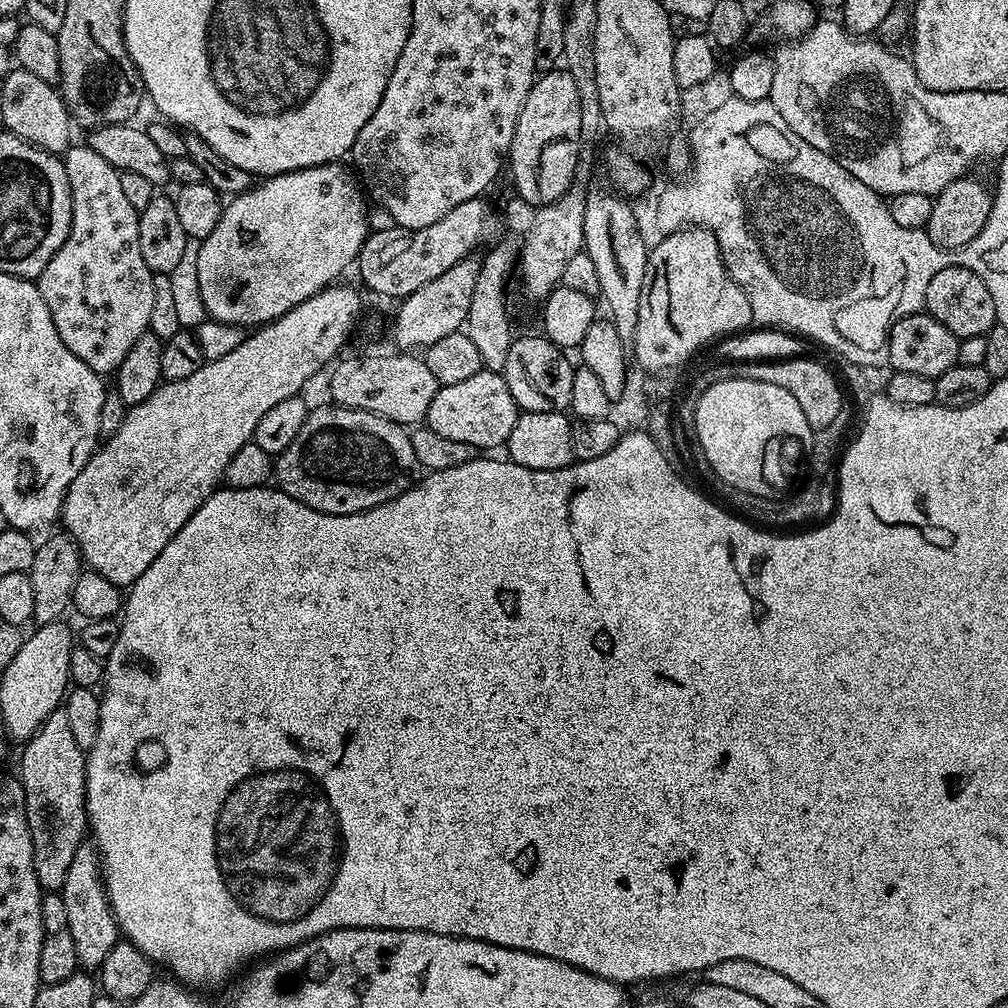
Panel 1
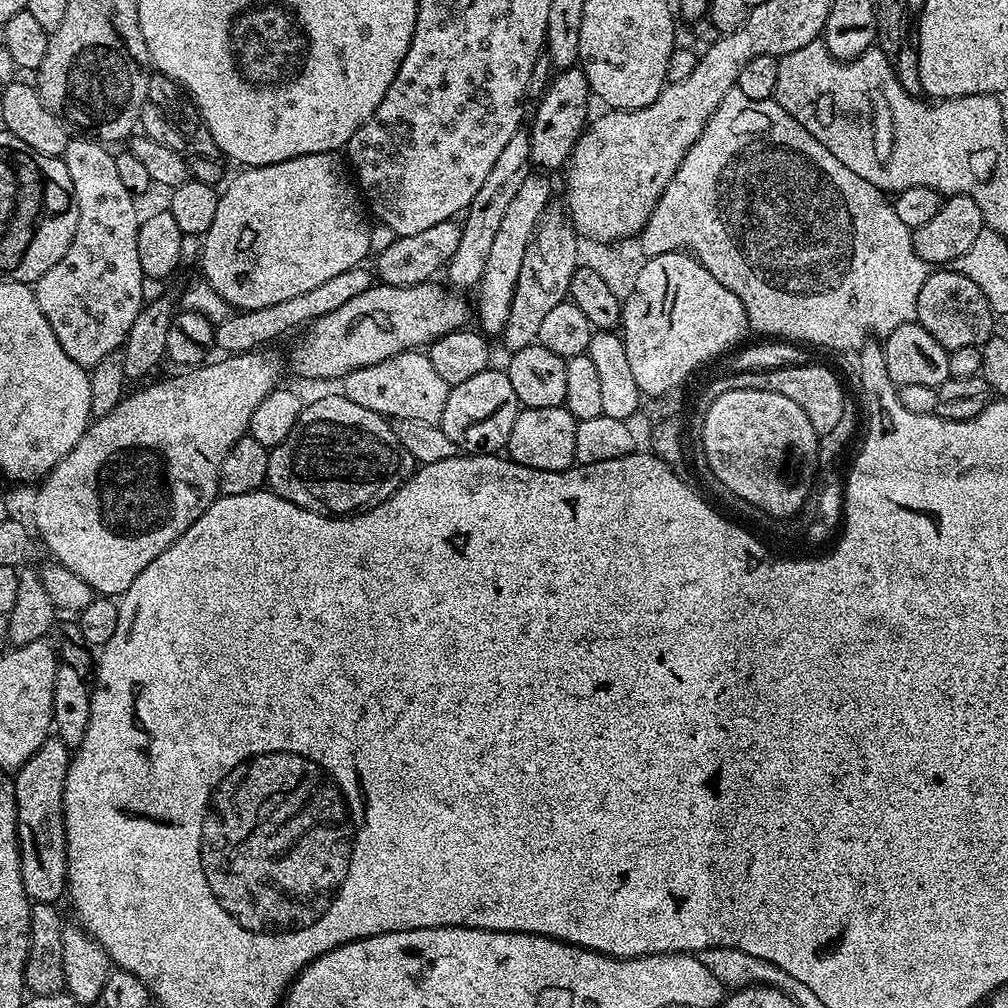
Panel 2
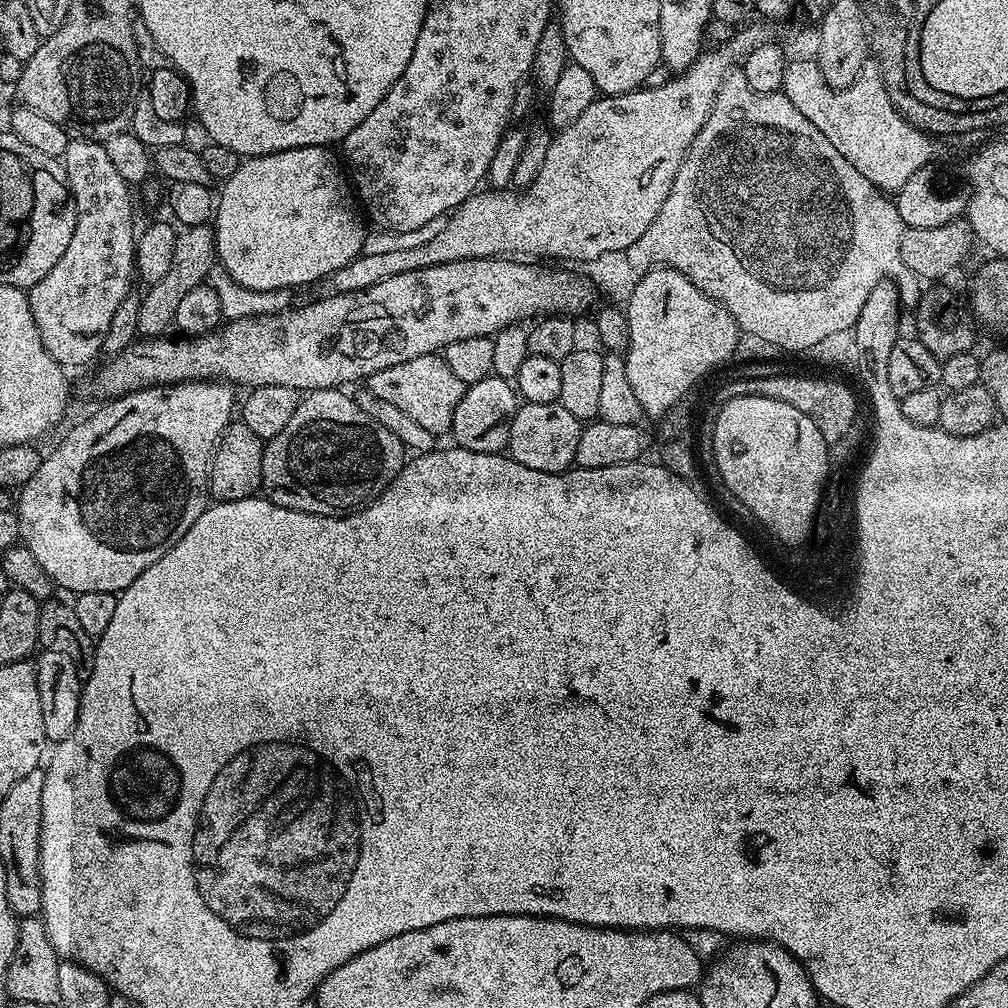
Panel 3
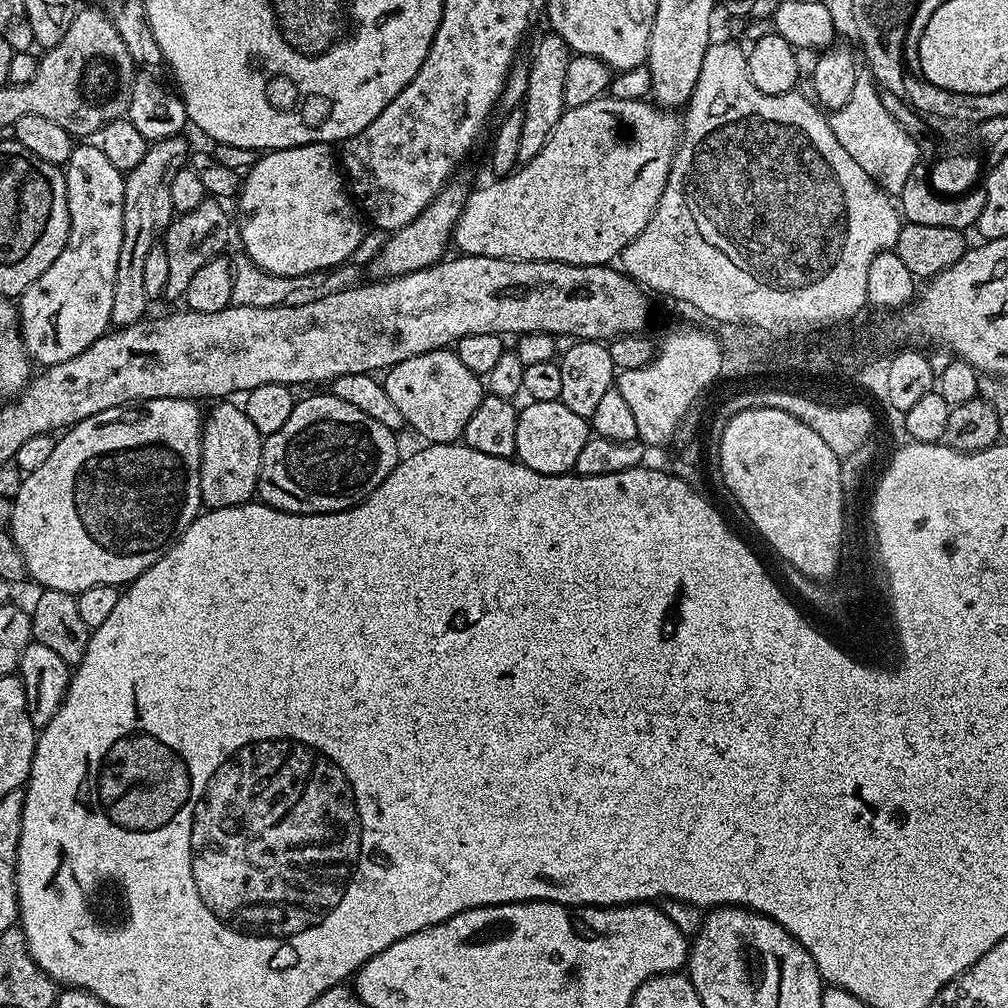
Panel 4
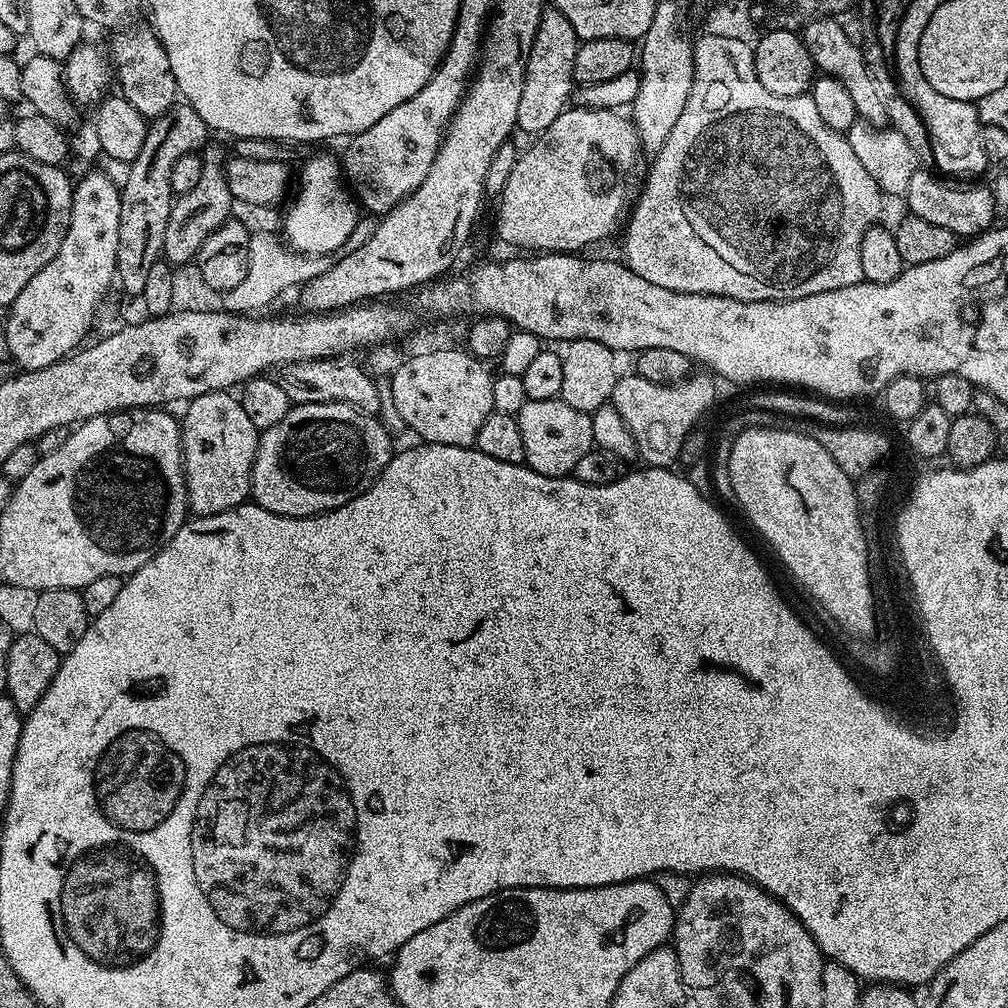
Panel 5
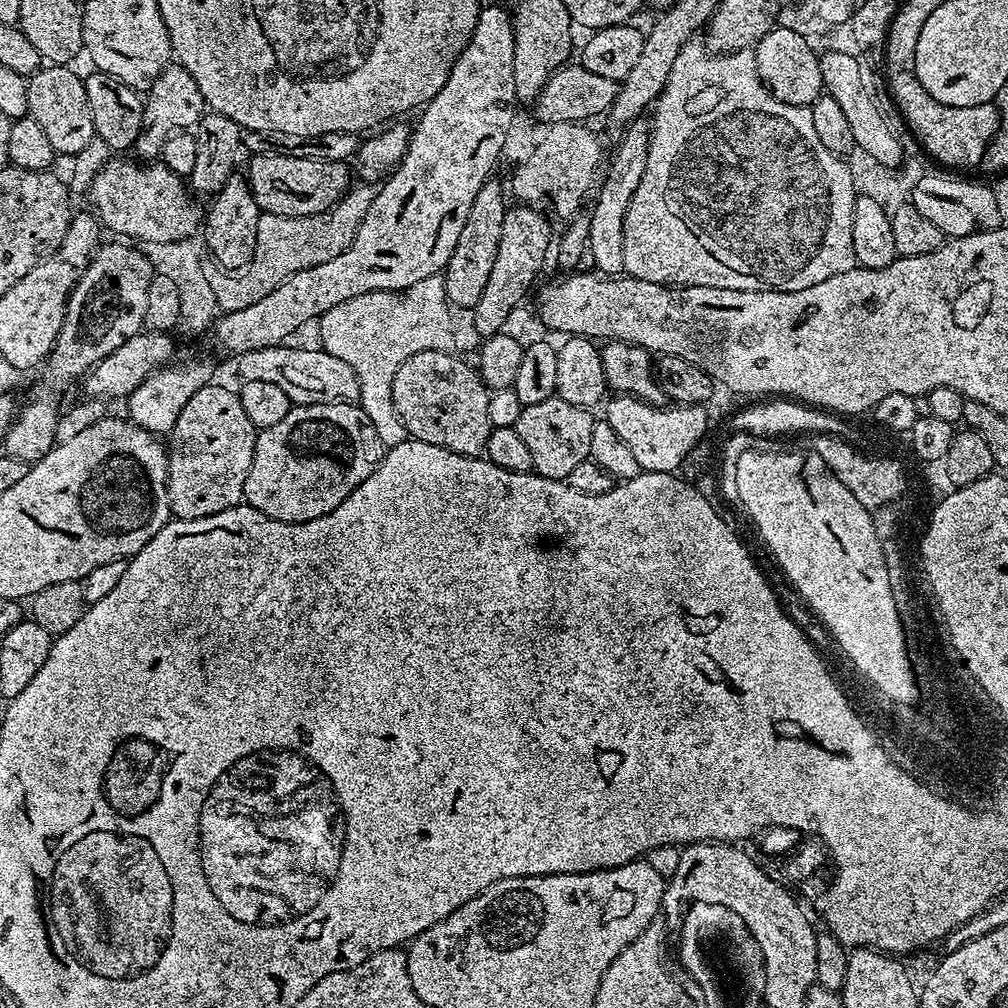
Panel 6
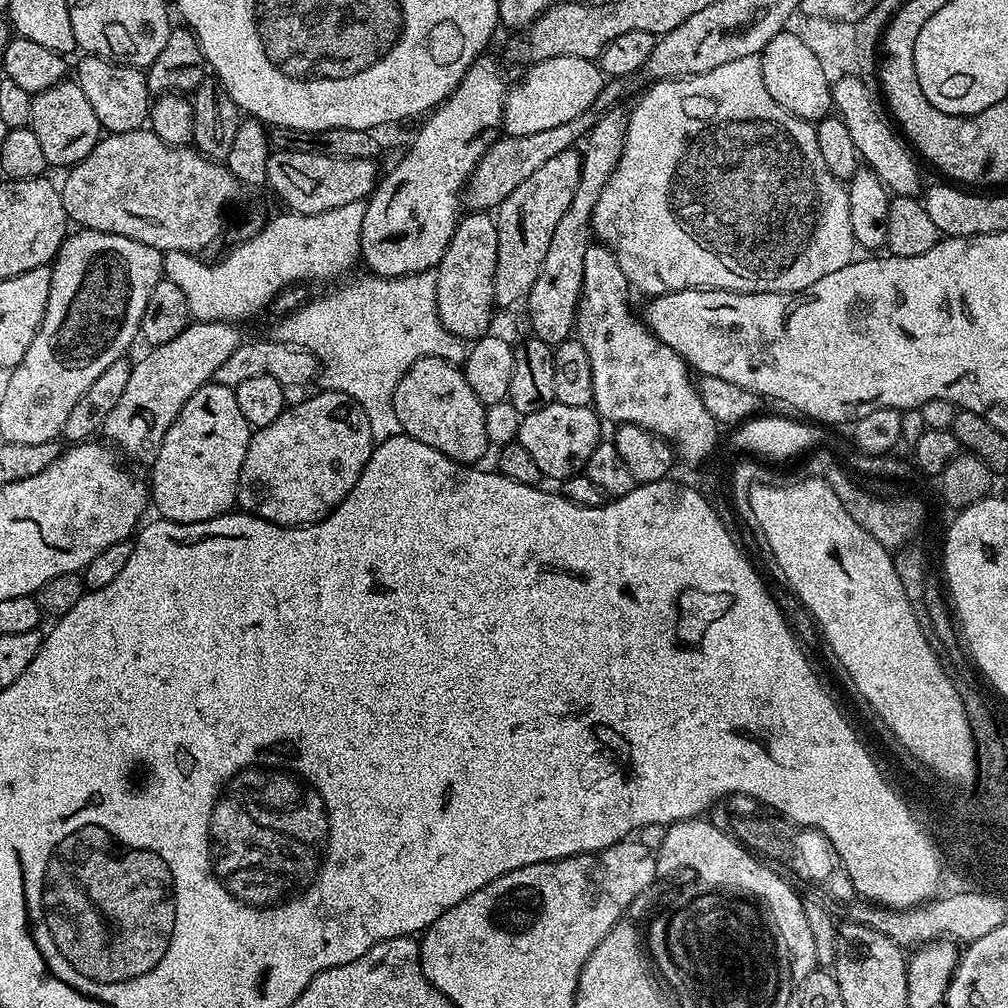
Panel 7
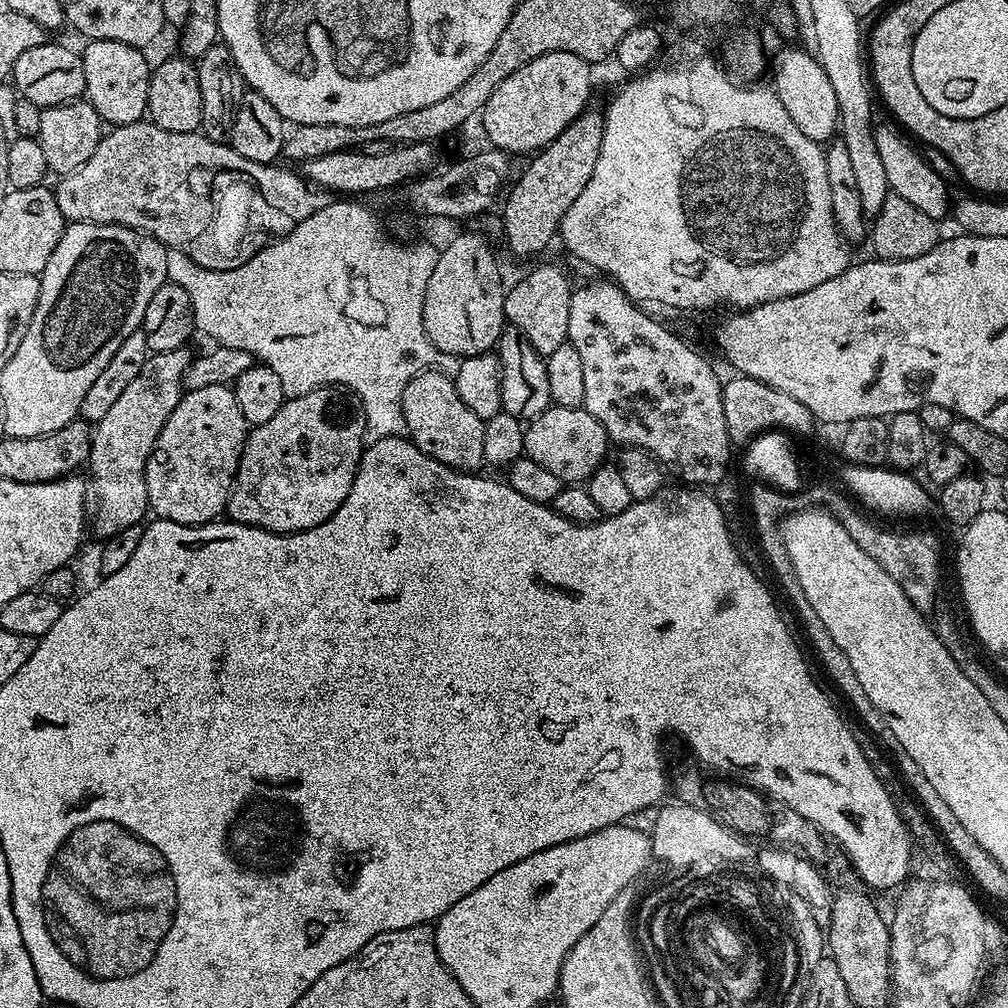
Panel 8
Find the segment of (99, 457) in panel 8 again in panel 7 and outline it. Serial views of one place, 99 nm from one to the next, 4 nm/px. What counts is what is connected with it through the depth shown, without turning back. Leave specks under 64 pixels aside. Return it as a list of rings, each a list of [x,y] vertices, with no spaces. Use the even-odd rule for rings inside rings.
[[[201,320],[189,323],[178,338],[149,347],[148,353],[133,363],[130,382],[126,382],[121,400],[114,405],[114,410],[110,410],[110,414],[106,414],[103,439],[118,446],[125,457],[142,455],[147,444],[159,446],[185,402],[202,385],[209,383],[215,377],[218,366],[222,366],[222,362],[238,350],[242,335],[236,328],[239,327],[227,320]]]

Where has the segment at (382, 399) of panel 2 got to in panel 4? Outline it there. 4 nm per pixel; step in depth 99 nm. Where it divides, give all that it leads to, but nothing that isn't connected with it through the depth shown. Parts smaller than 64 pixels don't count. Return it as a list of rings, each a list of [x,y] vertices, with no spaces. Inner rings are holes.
[[[439,348],[406,358],[383,373],[382,383],[390,402],[398,406],[407,427],[413,428],[428,444],[454,444],[463,437],[470,414],[486,395],[486,384],[469,370],[455,350]]]

